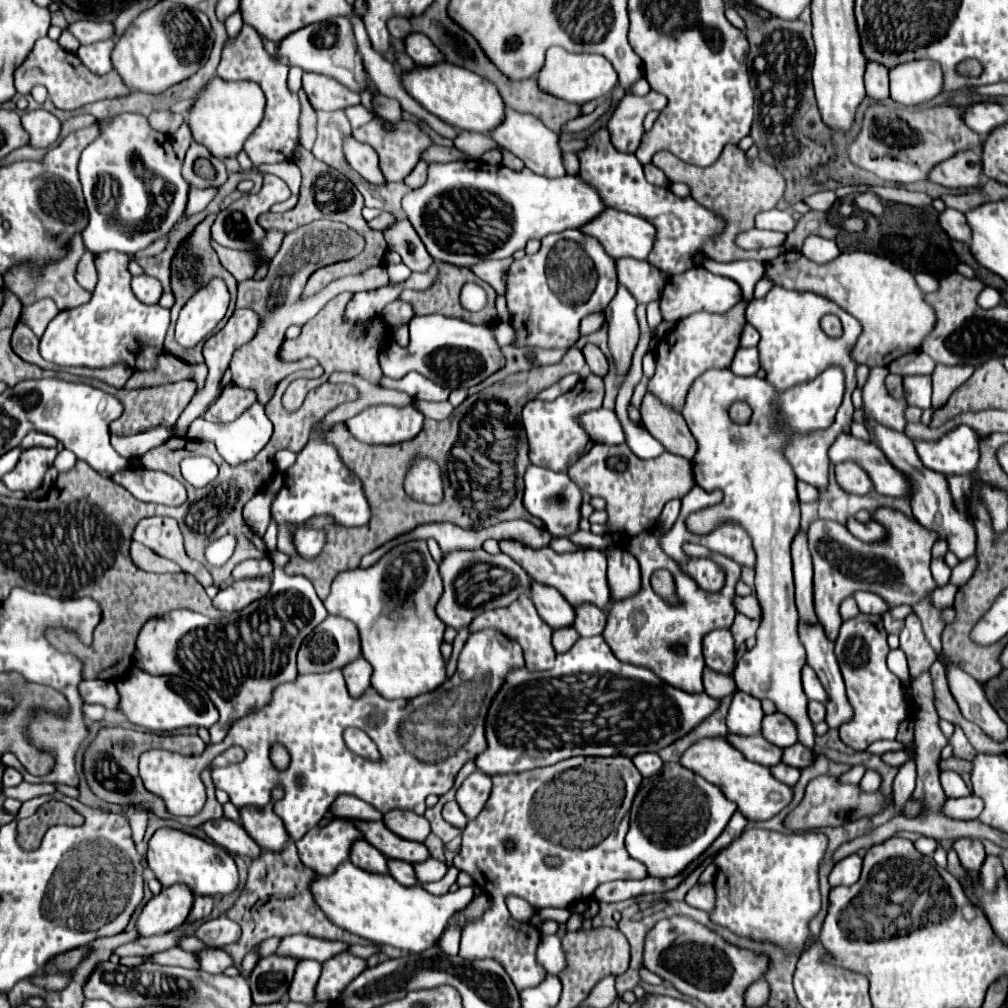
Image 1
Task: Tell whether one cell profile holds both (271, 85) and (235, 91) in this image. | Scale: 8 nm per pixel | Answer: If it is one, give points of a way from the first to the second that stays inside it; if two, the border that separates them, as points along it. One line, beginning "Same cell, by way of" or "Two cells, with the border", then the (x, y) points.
Two cells, with the border (217, 75), (225, 81), (255, 82), (264, 93), (266, 99), (264, 119), (256, 128), (256, 131), (252, 132), (252, 135), (246, 140), (243, 151)

